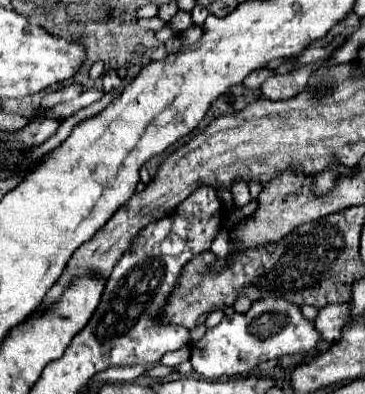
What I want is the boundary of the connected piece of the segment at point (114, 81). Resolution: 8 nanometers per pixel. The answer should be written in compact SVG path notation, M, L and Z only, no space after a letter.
M108 71L108 73L102 77L102 83L104 83L104 91L110 93L110 91L116 91L116 89L122 85L122 79L118 77L116 71Z

